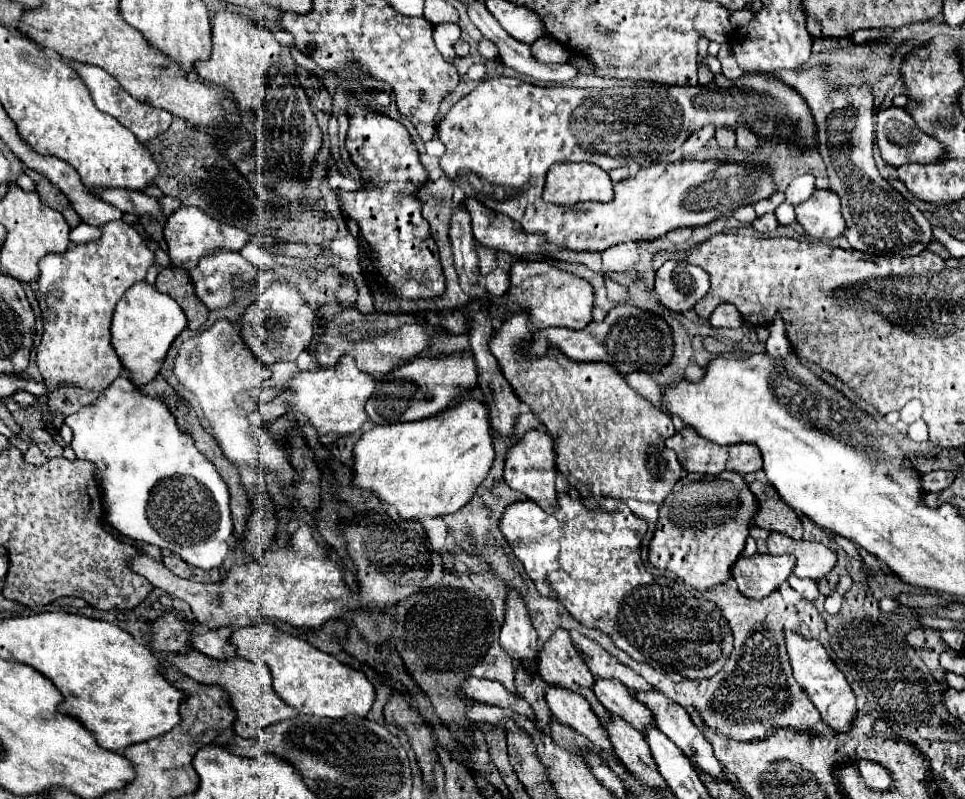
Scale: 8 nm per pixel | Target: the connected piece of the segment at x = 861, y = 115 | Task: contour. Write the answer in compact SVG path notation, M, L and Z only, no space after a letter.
M817 64L805 70L773 72L777 78L793 86L807 100L817 122L819 154L825 160L831 190L839 194L843 204L843 218L847 222L845 238L853 250L873 256L917 256L933 238L933 230L923 212L905 202L877 172L873 160L873 94L869 84L835 88L827 78L827 66Z

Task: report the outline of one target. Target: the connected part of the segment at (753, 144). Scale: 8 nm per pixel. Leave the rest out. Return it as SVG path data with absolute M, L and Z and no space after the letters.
M739 126L739 128L735 130L735 134L737 134L737 148L739 148L741 152L745 152L745 154L755 154L755 152L757 152L759 140L757 140L757 136L755 136L753 132L749 132L747 128Z

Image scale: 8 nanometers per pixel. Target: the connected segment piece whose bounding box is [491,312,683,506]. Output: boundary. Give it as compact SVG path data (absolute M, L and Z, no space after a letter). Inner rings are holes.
M527 312L511 314L511 316L501 324L501 330L491 338L491 352L493 352L493 356L499 360L499 368L501 368L503 376L505 376L505 380L507 380L507 382L511 384L511 388L515 390L515 394L519 396L519 400L525 402L525 404L531 408L531 412L533 412L535 416L539 416L539 418L543 420L545 428L551 432L553 440L555 440L555 452L557 452L557 470L559 470L563 476L567 476L569 484L571 484L575 490L579 490L579 494L581 494L585 506L587 506L587 500L589 500L589 506L591 506L591 500L593 500L593 498L595 498L595 500L599 500L599 498L621 498L621 500L633 498L633 500L639 500L639 502L653 502L653 504L659 504L659 506L661 506L661 504L665 502L665 498L673 492L673 486L679 482L681 472L683 472L683 466L681 466L681 462L677 460L677 454L665 446L665 440L667 440L669 436L673 436L673 432L675 432L673 422L671 422L671 416L663 412L663 410L655 408L649 400L645 400L643 396L639 396L635 390L631 390L631 388L627 386L627 382L623 380L623 376L621 376L613 366L609 366L609 364L601 364L601 362L595 362L595 364L593 364L593 362L589 362L589 364L573 362L573 360L565 358L559 350L553 350L553 352L549 352L547 356L543 356L543 358L525 360L525 358L521 356L521 344L531 338L529 334L533 334L533 330L529 328L529 316L527 316Z

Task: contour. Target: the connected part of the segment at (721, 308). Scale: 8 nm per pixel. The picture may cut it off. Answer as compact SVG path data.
M719 304L715 308L715 312L711 314L709 322L715 328L739 328L739 326L743 326L741 314L737 312L737 308L733 308L733 304Z

